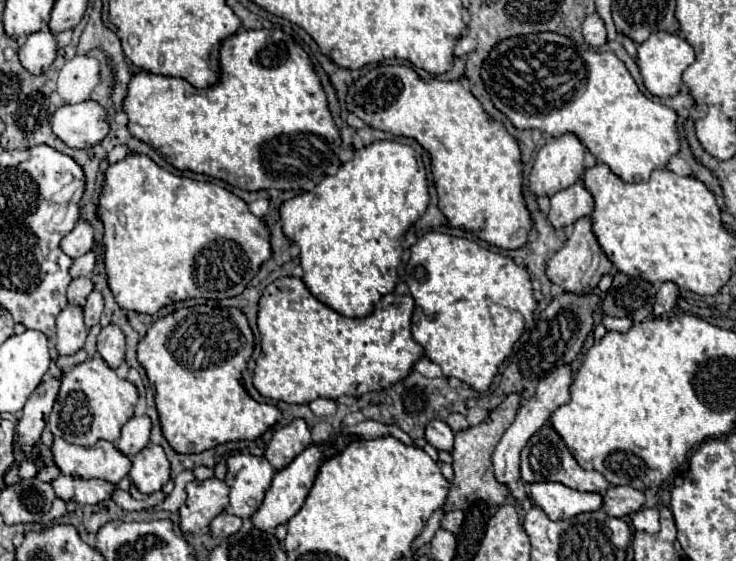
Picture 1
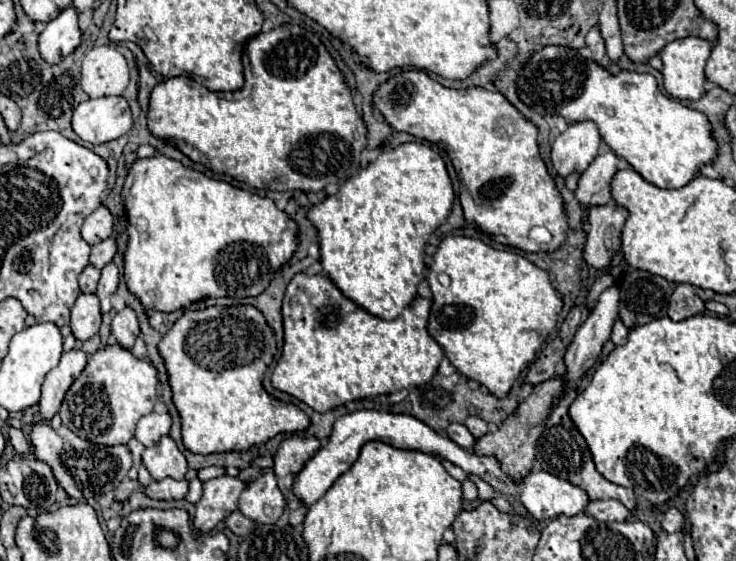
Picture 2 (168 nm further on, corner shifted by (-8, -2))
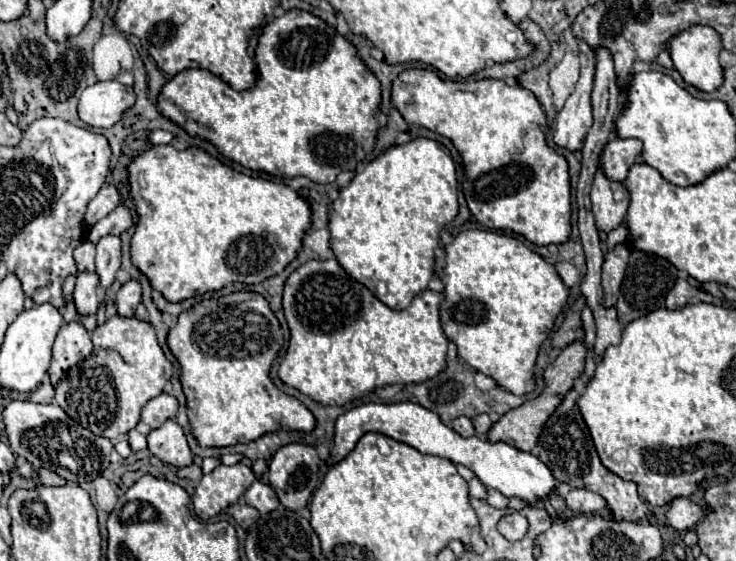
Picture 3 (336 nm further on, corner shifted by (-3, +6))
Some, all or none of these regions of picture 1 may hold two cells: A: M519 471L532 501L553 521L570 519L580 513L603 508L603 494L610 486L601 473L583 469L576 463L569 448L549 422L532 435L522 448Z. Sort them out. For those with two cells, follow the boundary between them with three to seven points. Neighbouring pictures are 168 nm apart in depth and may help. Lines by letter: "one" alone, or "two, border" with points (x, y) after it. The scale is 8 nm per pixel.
A: two, border (526, 485), (532, 482), (555, 481), (580, 491), (603, 493)

